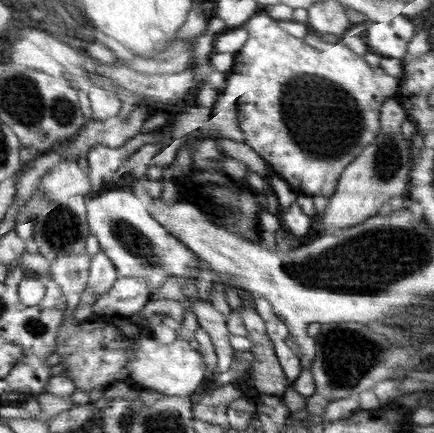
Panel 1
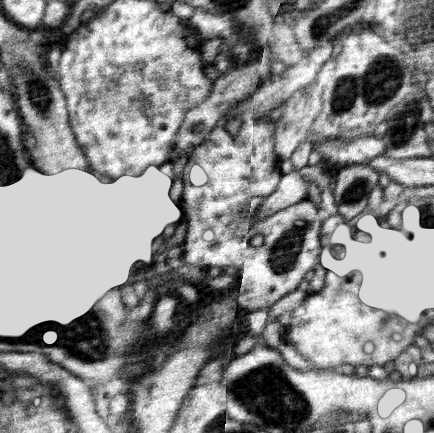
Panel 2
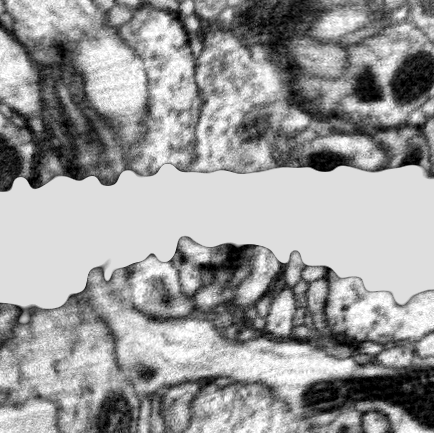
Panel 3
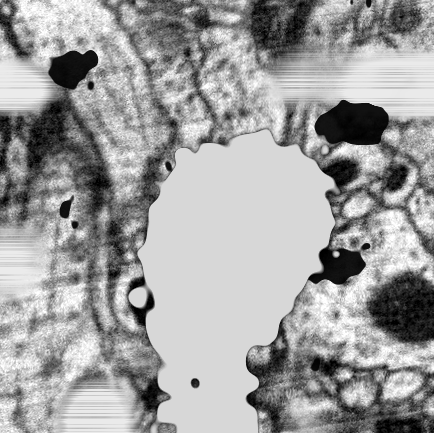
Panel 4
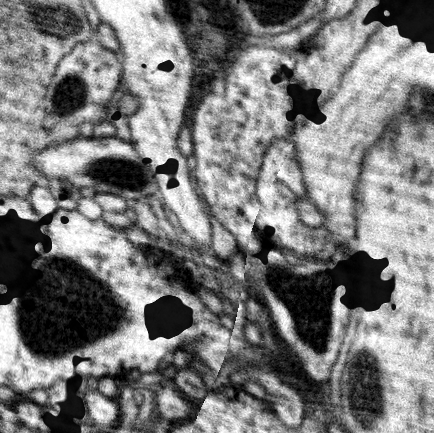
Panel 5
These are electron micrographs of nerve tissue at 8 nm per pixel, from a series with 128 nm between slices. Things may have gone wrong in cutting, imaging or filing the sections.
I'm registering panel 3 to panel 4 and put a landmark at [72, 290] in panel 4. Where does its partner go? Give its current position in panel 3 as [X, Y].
[87, 298]

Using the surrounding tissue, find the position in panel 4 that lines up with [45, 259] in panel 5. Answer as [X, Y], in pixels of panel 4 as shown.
[421, 270]

